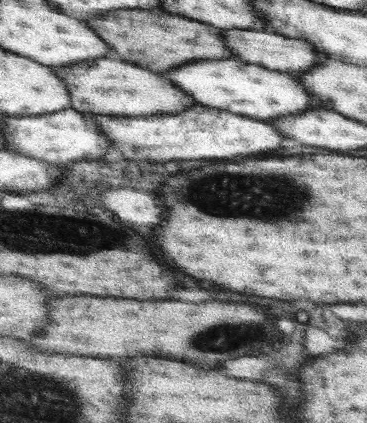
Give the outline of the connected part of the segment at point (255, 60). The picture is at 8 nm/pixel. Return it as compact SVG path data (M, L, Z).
M230 28L226 29L222 35L224 35L224 42L232 51L233 58L238 58L248 64L268 67L270 70L286 71L292 74L294 72L306 72L312 66L316 66L316 64L328 59L324 53L312 48L312 43L288 38L280 33L268 30Z

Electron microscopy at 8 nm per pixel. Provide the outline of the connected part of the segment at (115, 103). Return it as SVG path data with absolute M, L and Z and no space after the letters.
M113 56L54 66L53 70L67 83L70 90L70 107L78 111L111 117L160 116L184 112L196 104L194 97L174 85L166 73L151 71L137 63Z

